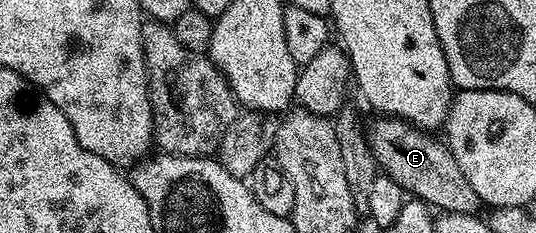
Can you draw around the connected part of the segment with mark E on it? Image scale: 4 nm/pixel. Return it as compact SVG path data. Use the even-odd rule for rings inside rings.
M397 116L380 118L370 133L369 149L383 174L398 182L409 196L426 203L441 212L456 215L476 215L484 204L478 193L470 188L470 183L458 168L457 161L450 153L447 144L434 139L427 130Z

